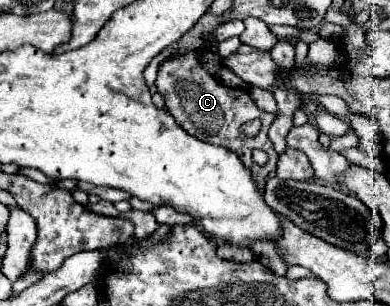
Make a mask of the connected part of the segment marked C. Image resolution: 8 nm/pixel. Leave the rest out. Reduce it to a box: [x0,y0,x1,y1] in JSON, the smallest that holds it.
[156,49,278,189]

